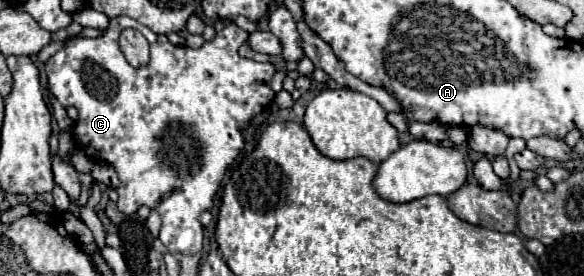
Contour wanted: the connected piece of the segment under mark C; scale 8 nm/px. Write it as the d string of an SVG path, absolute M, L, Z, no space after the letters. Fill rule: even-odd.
M118 16L110 20L110 26L102 36L70 38L58 54L46 60L48 90L64 108L78 108L78 122L74 128L76 144L84 146L86 154L90 154L92 160L114 166L120 178L118 210L128 216L134 214L134 210L138 210L138 206L142 204L156 210L160 208L160 202L164 198L164 214L160 214L160 242L170 252L196 254L202 250L204 228L200 224L200 214L214 206L214 198L226 170L244 148L244 132L250 126L250 120L274 100L270 80L276 68L270 62L262 64L238 54L238 48L242 46L242 40L246 40L246 36L248 32L230 22L222 30L218 30L214 40L204 42L204 46L200 48L174 46L166 36L154 34L134 18ZM126 28L140 30L148 40L150 62L146 68L132 68L120 52L118 36ZM174 122L178 122L180 126L190 126L188 144L186 138L170 138L168 134L164 136L164 130L168 130L168 126Z

